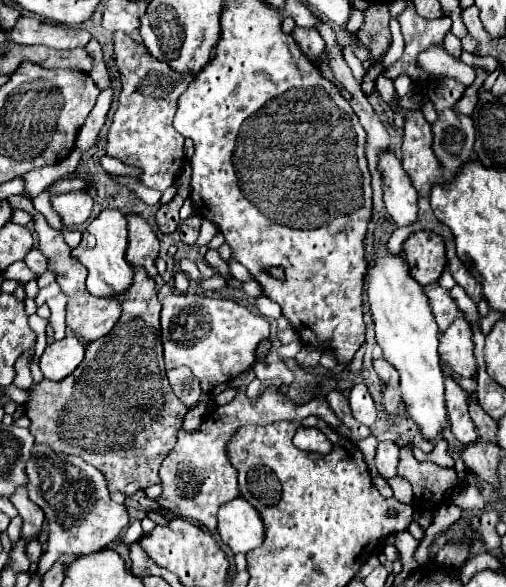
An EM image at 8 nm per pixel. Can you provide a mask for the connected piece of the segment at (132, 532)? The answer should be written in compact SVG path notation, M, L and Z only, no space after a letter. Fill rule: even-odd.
M137 519L129 526L122 542L125 544L131 544L139 540L140 536L143 534L144 533L141 526L141 520Z

